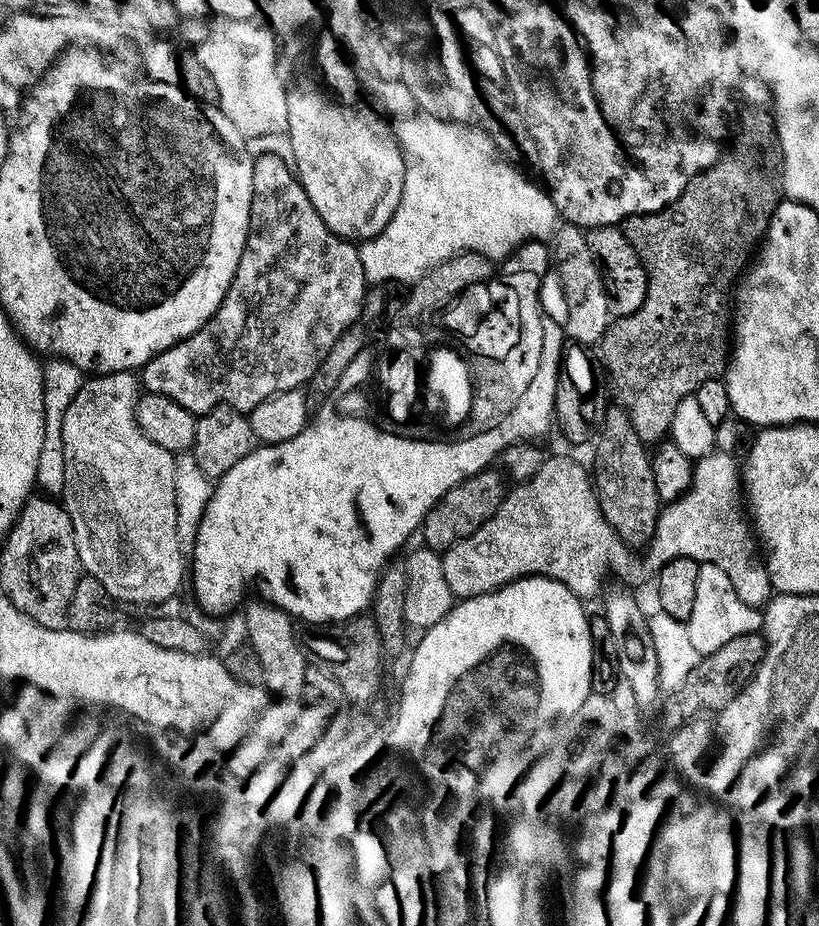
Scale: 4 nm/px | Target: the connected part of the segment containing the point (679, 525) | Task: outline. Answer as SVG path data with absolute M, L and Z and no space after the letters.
M713 450L710 455L695 461L690 486L678 499L661 507L652 541L647 544L643 553L643 564L636 560L637 553L623 544L616 531L606 522L585 465L583 468L572 460L550 458L550 466L542 464L534 476L524 483L517 483L512 488L513 492L509 491L501 499L496 511L476 532L443 553L446 586L452 591L453 597L467 598L495 592L498 588L507 588L509 584L513 584L515 580L523 580L525 576L545 576L562 582L575 596L587 598L599 590L604 572L612 571L620 580L636 580L643 574L644 568L649 574L655 574L666 562L685 556L699 560L701 564L718 566L718 570L722 570L722 574L730 578L738 598L742 598L746 606L763 609L772 599L774 589L768 577L767 563L758 551L749 517L742 507L742 472L735 462L737 463L729 453L719 450Z

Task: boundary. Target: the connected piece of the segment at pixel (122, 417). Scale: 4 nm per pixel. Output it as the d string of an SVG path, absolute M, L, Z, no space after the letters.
M131 371L109 372L107 374L96 374L85 379L84 385L74 394L74 402L66 406L66 414L62 418L62 454L64 455L64 498L62 505L66 514L69 515L73 526L74 542L77 544L78 558L81 559L83 571L93 576L105 587L108 595L113 601L125 600L128 604L146 604L153 606L164 600L171 600L177 595L180 583L186 580L186 558L180 551L178 542L178 510L176 509L176 491L174 490L174 470L176 469L176 456L168 452L162 446L150 442L144 431L136 421L136 405L142 395L141 385L138 383Z

